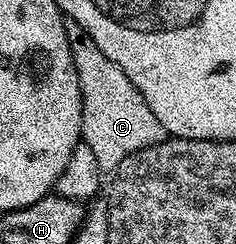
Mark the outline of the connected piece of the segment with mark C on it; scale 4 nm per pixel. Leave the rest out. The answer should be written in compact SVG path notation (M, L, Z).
M64 18L63 24L81 85L82 142L93 149L99 168L104 173L113 173L121 165L121 161L125 161L125 157L167 140L167 130L163 128L161 121L157 121L153 109L145 105L145 97L141 97L137 85L133 85L133 81L129 81L125 73L121 73L121 65L109 61L109 57L105 57L105 53L97 49L93 37L89 37L89 33L85 33L85 29L81 29L75 19Z

